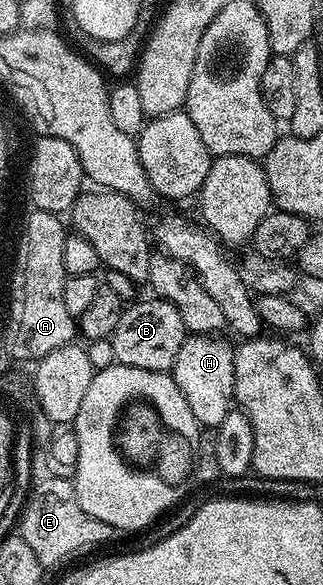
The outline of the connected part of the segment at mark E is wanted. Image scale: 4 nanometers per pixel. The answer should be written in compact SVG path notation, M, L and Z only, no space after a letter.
M46 478L32 486L17 531L22 535L25 545L33 549L33 554L37 556L37 561L41 561L43 568L51 569L109 542L113 528L105 525L105 521L97 521L97 517L89 517L89 513L81 509L81 501L77 501L72 480Z

